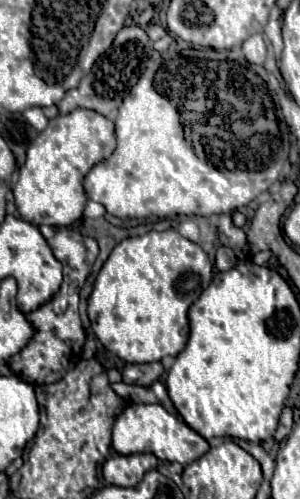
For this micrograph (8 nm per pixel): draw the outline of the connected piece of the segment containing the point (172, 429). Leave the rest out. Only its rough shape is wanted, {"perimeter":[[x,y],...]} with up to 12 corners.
{"perimeter":[[130,403],[112,427],[122,455],[192,463],[208,441],[159,404]]}

